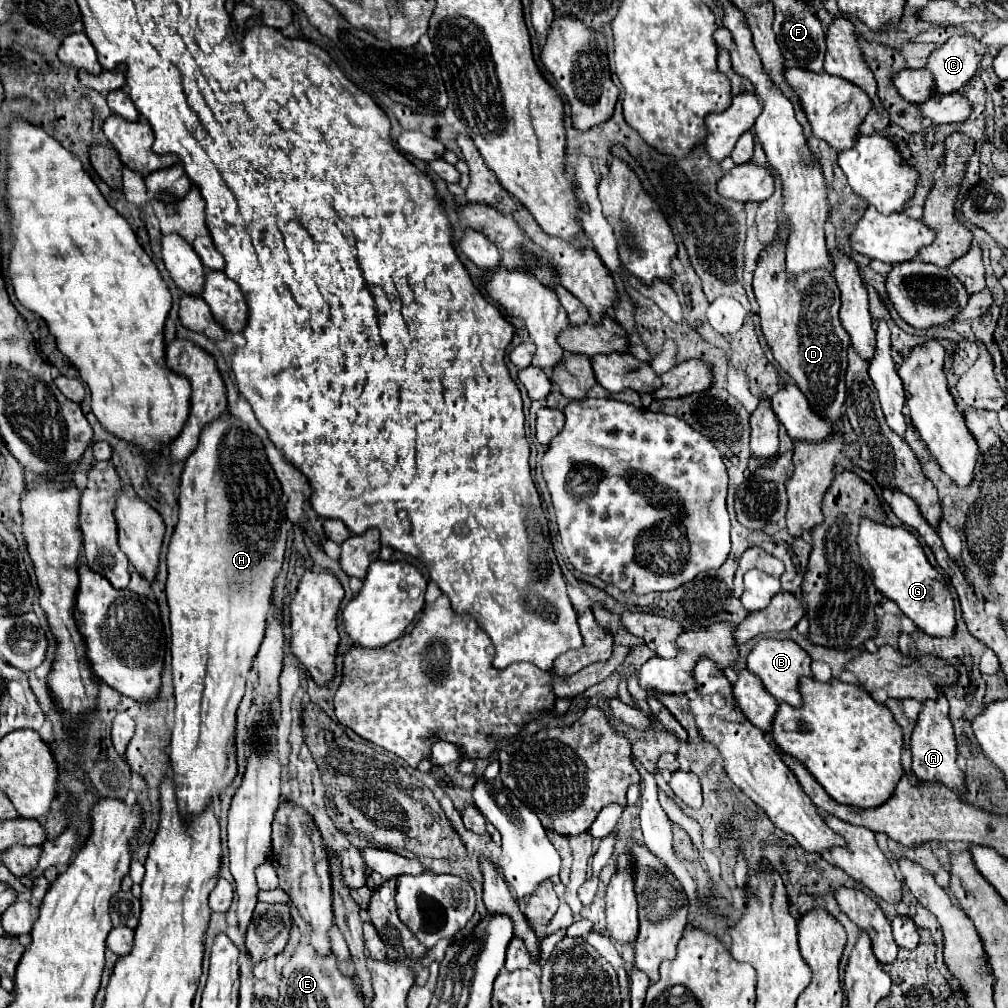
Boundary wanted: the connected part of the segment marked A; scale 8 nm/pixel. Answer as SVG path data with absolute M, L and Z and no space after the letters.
M939 694L935 700L925 700L923 710L917 718L913 738L911 738L911 752L913 752L913 772L919 780L935 780L941 784L947 784L953 792L963 792L963 770L959 770L955 758L955 738L953 738L953 728L949 720L949 704L943 694Z

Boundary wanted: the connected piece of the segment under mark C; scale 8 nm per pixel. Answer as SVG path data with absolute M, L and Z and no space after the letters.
M953 36L927 58L927 70L933 74L935 94L953 94L961 90L977 72L981 58L993 54L973 36Z

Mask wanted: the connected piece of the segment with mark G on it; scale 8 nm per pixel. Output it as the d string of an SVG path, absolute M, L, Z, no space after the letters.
M861 518L857 546L861 552L861 566L873 578L877 590L893 600L899 610L911 618L917 628L929 636L951 636L955 630L955 608L951 586L927 560L917 536L905 528L885 526L871 518Z

